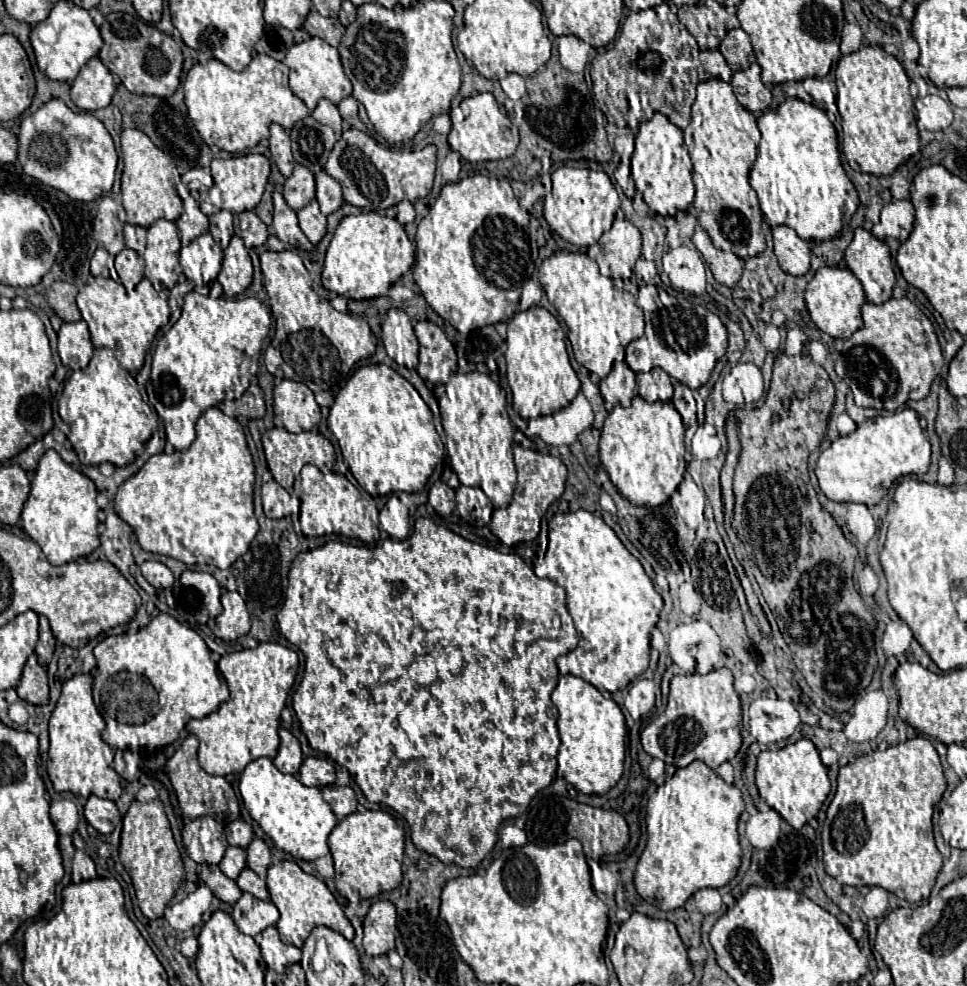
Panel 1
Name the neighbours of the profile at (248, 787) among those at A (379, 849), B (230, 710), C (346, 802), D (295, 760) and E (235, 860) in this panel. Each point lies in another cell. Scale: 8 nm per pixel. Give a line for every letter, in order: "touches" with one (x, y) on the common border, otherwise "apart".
A: touches (328, 838)
B: touches (254, 760)
C: touches (329, 806)
D: touches (281, 771)
E: apart

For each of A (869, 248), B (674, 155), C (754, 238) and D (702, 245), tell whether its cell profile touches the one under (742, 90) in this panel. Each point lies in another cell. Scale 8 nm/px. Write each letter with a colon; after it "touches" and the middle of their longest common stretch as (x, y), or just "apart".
A: apart
B: apart
C: touches (739, 103)
D: apart

